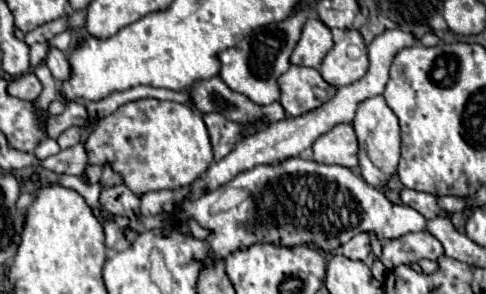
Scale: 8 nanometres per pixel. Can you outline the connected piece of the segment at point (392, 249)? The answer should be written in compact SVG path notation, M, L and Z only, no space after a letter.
M419 232L419 234L409 234L401 236L401 240L389 240L389 244L383 244L383 256L381 262L393 270L401 264L409 262L419 262L423 258L429 260L439 260L441 254L441 242L429 232Z

